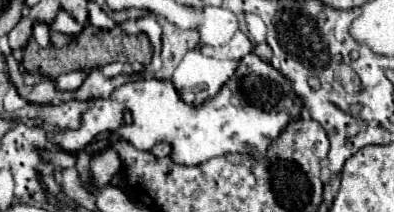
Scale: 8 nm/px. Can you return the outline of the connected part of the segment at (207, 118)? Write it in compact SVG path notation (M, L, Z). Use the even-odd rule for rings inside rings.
M255 53L245 55L233 75L232 85L224 85L220 91L211 99L207 99L203 105L193 105L193 103L185 103L179 95L179 91L175 89L173 81L159 81L157 77L149 77L149 79L139 79L139 81L127 81L121 87L117 87L107 99L95 99L91 103L91 107L83 113L81 117L81 127L79 129L51 129L51 125L43 125L41 119L27 119L27 127L41 127L47 133L47 139L57 145L63 147L63 151L67 153L89 153L95 155L101 149L107 149L111 143L115 141L131 141L131 145L135 145L135 149L143 149L143 151L151 151L153 145L157 143L169 143L171 145L171 159L179 165L201 165L203 161L209 161L211 157L221 157L227 153L247 153L251 157L255 157L255 161L263 161L267 157L267 149L269 145L283 133L283 129L287 129L287 125L291 125L293 121L303 117L303 105L299 103L299 95L293 89L291 79L287 79L281 73L281 87L277 87L279 83L279 73L275 69L265 69L265 61L261 57L257 57ZM125 111L131 113L131 123L125 121ZM99 133L111 133L107 139L99 139Z

